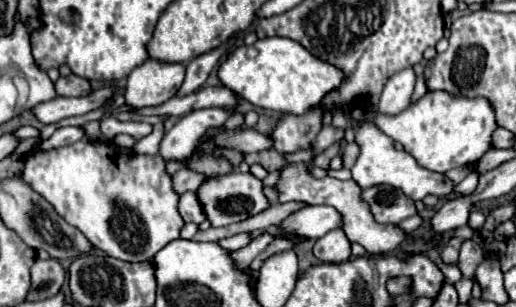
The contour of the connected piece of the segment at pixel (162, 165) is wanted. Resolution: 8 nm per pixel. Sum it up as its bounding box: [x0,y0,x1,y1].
[20,140,184,262]

